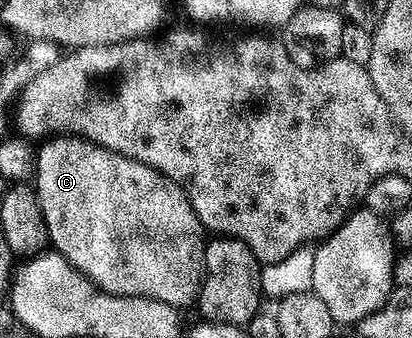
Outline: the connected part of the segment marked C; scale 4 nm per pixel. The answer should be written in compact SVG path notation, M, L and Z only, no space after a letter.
M51 137L38 148L35 156L33 190L43 210L50 246L60 255L65 256L100 291L108 291L110 295L145 297L153 301L165 301L165 305L173 305L180 309L186 309L190 303L192 306L198 300L199 285L203 282L203 248L205 246L203 235L205 236L205 228L203 222L197 217L189 197L183 192L183 187L174 183L169 177L165 177L160 171L141 161L133 161L121 153L113 153L109 149L98 147L96 143L88 143L86 139Z

